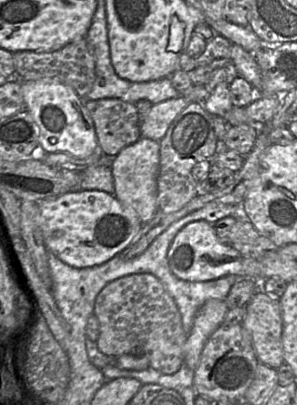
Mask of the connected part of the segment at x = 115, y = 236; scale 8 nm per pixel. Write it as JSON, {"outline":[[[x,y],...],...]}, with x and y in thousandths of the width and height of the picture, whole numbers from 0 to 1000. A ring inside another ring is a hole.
{"outline":[[[333,469],[246,472],[131,501],[135,563],[158,620],[253,662],[337,654],[428,612],[481,560],[384,481]]]}

